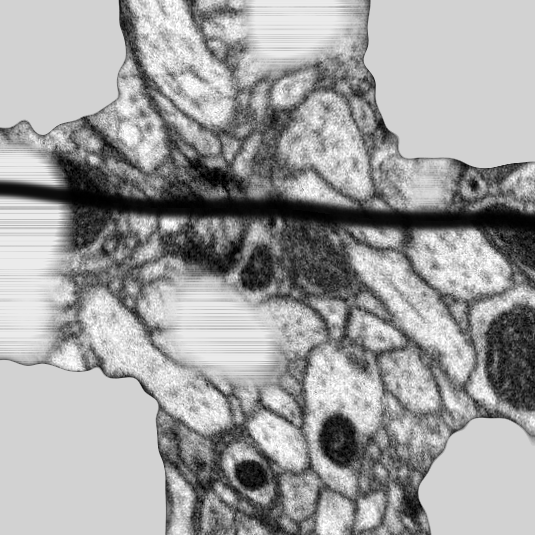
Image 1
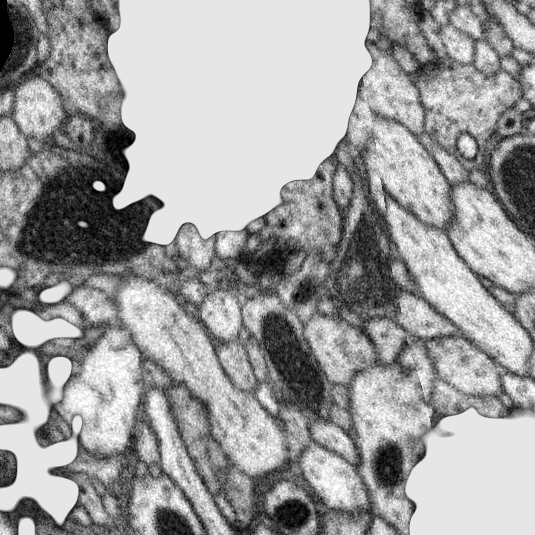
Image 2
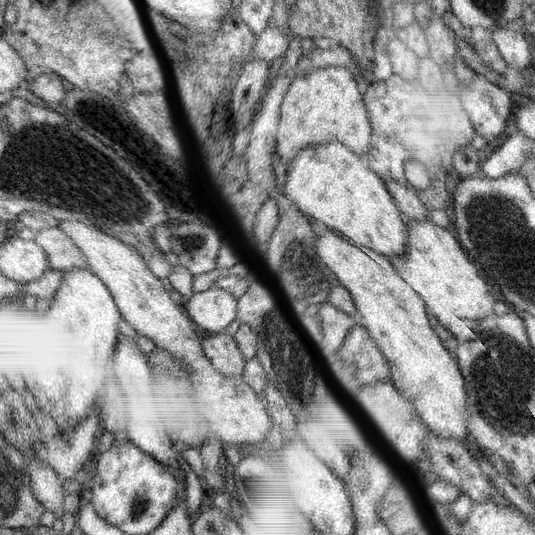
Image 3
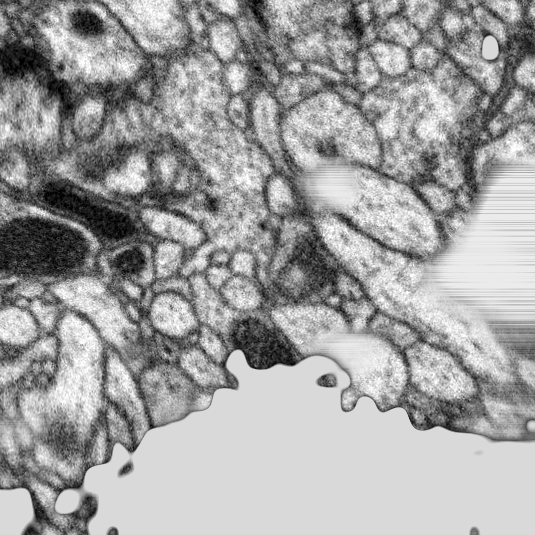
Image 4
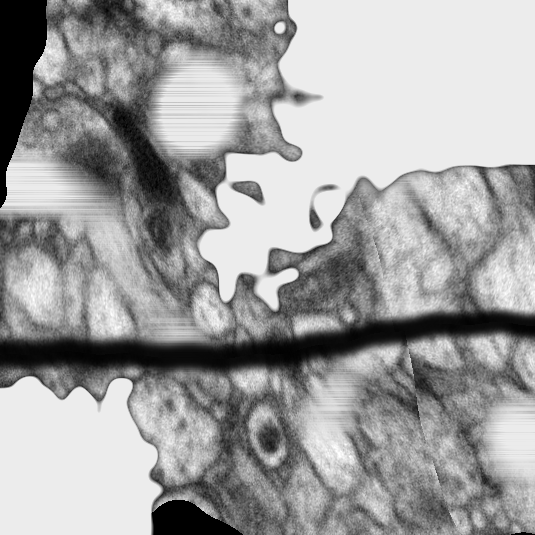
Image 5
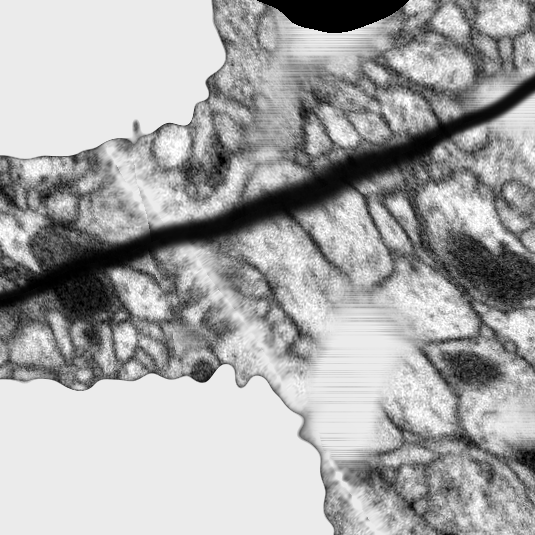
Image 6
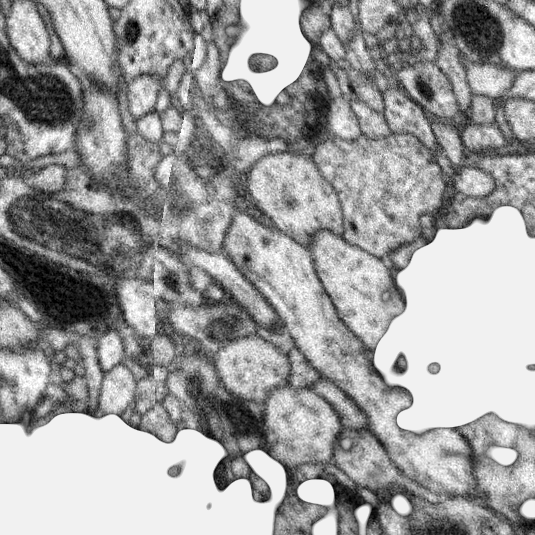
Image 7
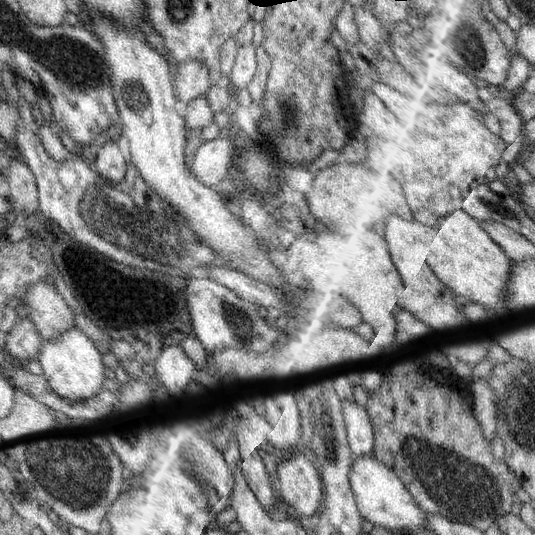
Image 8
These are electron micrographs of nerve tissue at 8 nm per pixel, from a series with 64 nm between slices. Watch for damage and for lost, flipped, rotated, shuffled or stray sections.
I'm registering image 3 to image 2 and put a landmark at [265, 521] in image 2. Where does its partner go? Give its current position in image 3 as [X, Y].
[230, 484]

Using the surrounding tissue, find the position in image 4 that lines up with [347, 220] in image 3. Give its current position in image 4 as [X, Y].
[381, 227]

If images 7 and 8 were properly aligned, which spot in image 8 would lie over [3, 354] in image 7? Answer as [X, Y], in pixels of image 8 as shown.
[51, 356]

